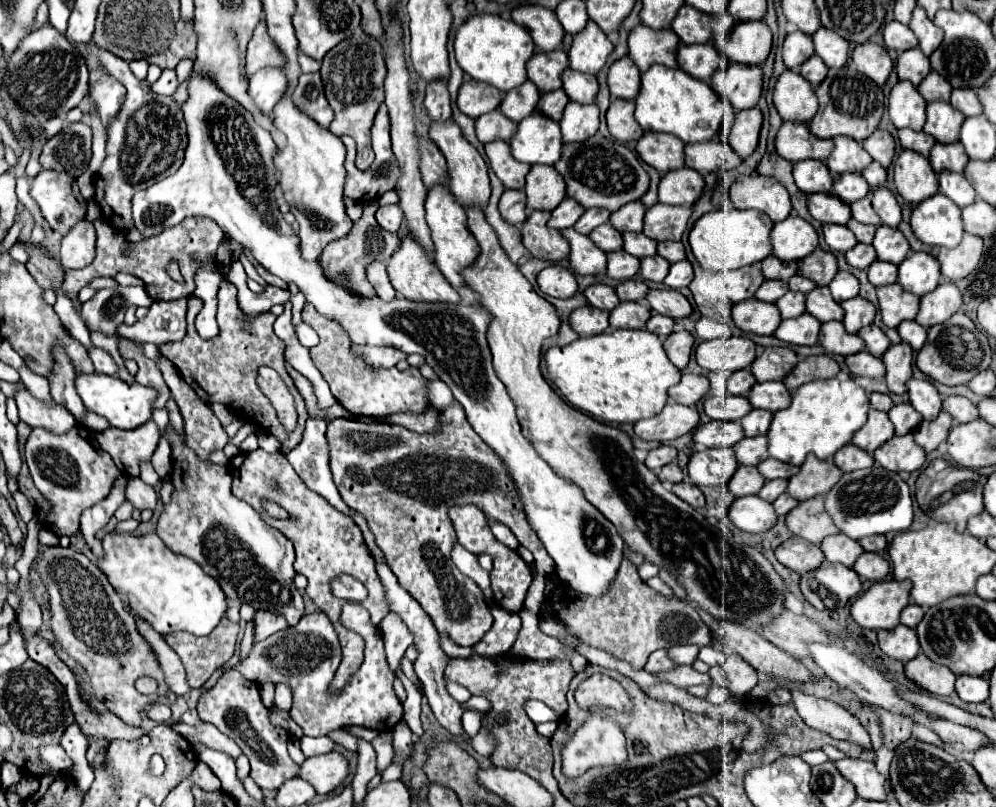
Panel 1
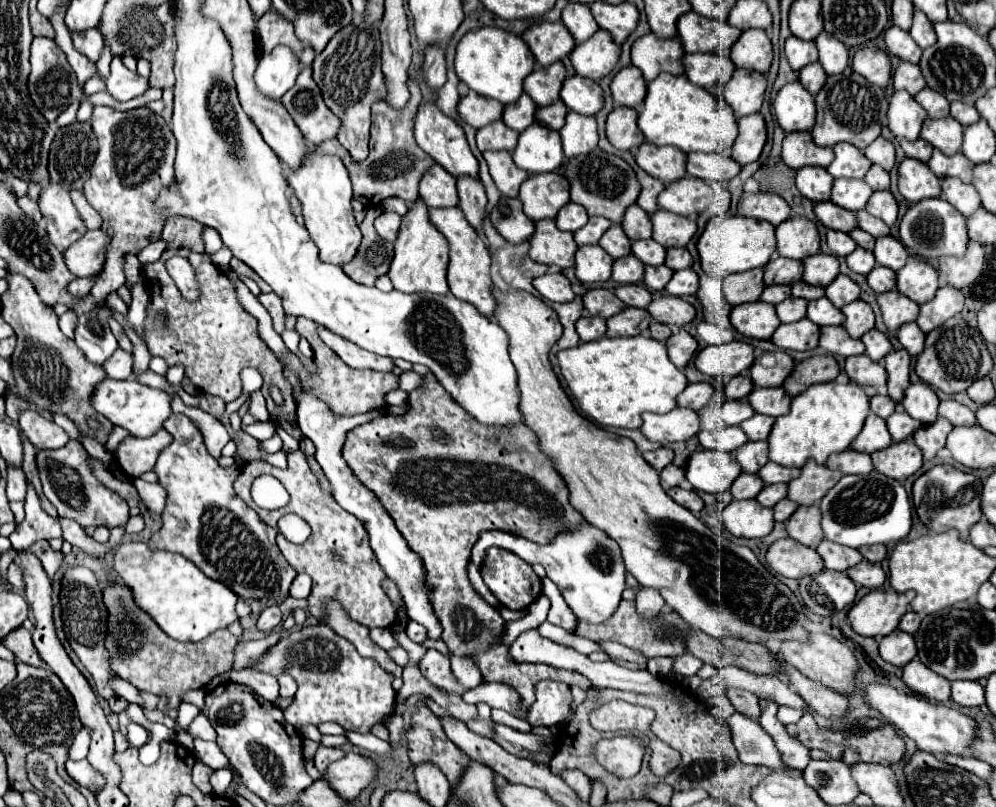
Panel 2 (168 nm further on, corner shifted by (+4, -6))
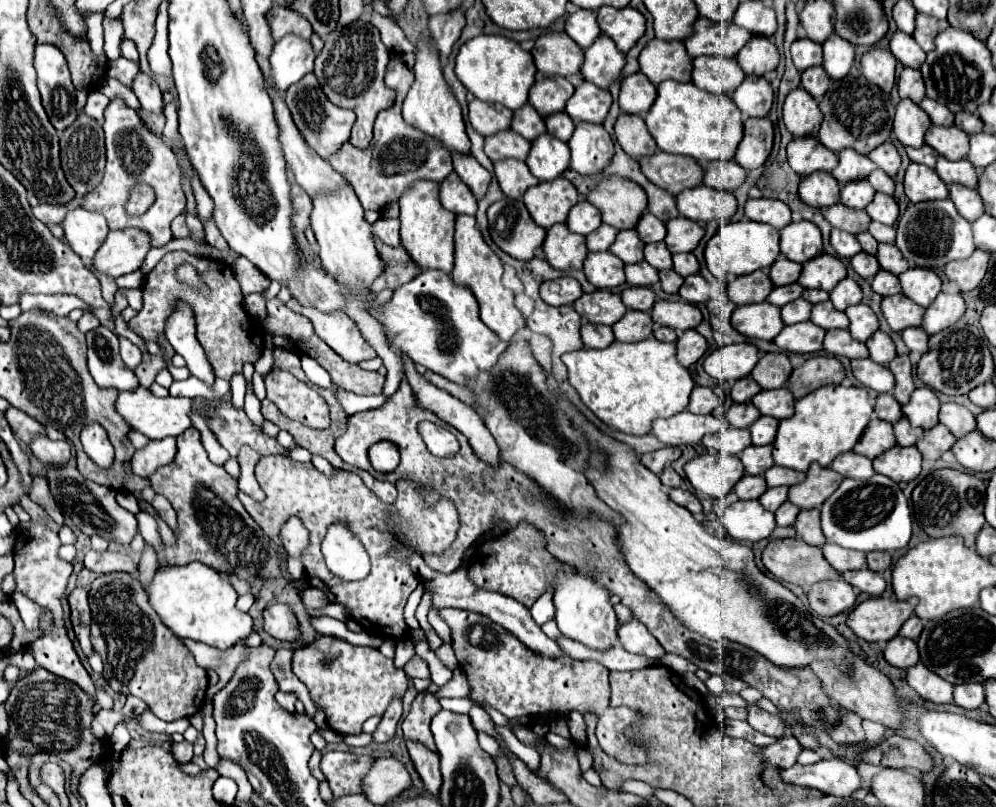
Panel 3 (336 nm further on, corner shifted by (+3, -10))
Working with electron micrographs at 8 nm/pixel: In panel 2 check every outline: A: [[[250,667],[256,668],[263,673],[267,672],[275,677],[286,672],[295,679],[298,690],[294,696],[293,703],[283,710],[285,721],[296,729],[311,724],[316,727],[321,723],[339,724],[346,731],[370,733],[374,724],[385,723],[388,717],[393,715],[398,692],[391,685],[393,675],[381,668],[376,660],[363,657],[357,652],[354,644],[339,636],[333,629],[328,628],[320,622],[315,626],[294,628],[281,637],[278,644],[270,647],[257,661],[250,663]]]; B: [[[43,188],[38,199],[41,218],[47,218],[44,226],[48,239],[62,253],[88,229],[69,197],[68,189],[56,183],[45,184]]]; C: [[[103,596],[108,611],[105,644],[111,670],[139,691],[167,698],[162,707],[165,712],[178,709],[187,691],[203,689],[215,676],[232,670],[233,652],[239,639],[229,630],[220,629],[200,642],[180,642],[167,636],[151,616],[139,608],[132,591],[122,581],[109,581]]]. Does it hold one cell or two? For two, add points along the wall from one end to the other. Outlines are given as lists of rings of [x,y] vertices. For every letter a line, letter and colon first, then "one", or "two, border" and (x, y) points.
A: one
B: one
C: one

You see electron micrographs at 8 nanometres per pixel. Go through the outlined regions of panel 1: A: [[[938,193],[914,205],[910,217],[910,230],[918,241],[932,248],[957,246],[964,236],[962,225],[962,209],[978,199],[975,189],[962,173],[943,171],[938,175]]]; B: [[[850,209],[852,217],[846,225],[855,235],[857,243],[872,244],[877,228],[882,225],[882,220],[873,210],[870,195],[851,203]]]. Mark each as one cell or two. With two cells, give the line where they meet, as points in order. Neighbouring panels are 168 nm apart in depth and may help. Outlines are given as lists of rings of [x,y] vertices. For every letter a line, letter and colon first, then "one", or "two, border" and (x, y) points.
A: two, border (938, 192), (940, 191), (961, 209)
B: two, border (851, 217), (864, 223), (877, 227)

